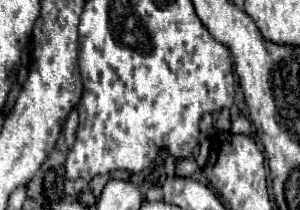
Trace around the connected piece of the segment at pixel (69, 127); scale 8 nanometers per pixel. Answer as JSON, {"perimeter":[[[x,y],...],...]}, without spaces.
{"perimeter":[[[72,110],[70,118],[64,124],[64,138],[66,138],[68,148],[72,148],[72,144],[76,140],[76,126],[78,126],[78,114],[76,114],[76,110]]]}

